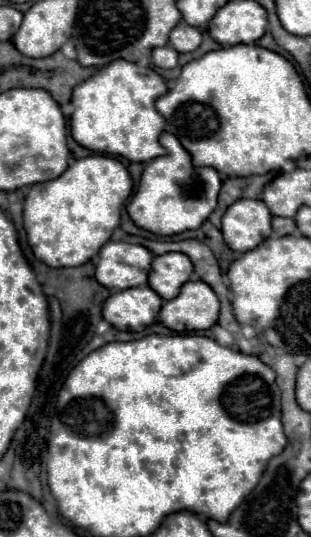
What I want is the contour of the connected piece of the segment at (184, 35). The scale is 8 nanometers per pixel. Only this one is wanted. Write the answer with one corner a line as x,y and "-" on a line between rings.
180,22
172,32
170,32
170,46
176,48
178,52
192,52
200,46
202,34
198,28
192,28
184,22

